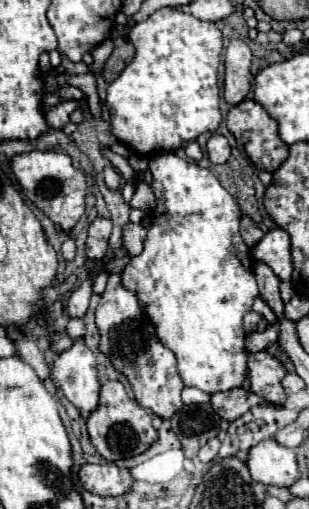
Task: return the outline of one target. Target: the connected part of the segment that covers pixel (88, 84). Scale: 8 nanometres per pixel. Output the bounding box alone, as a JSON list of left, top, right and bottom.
[67,71,101,119]

